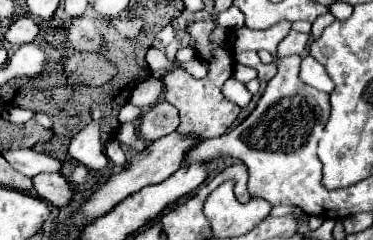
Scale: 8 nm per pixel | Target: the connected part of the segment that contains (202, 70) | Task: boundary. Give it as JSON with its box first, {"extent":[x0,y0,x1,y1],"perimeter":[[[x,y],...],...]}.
{"extent":[174,57,206,79],"perimeter":[[[198,57],[196,59],[192,59],[192,61],[188,61],[188,63],[174,63],[174,67],[182,67],[182,69],[186,69],[186,71],[190,71],[196,79],[202,79],[204,75],[206,75],[206,65],[202,65],[202,61],[198,61]]]}

